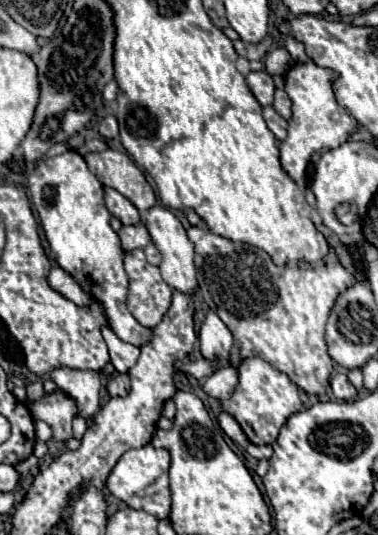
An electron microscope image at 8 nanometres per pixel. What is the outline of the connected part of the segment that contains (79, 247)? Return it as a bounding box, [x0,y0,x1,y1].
[28,151,152,347]

